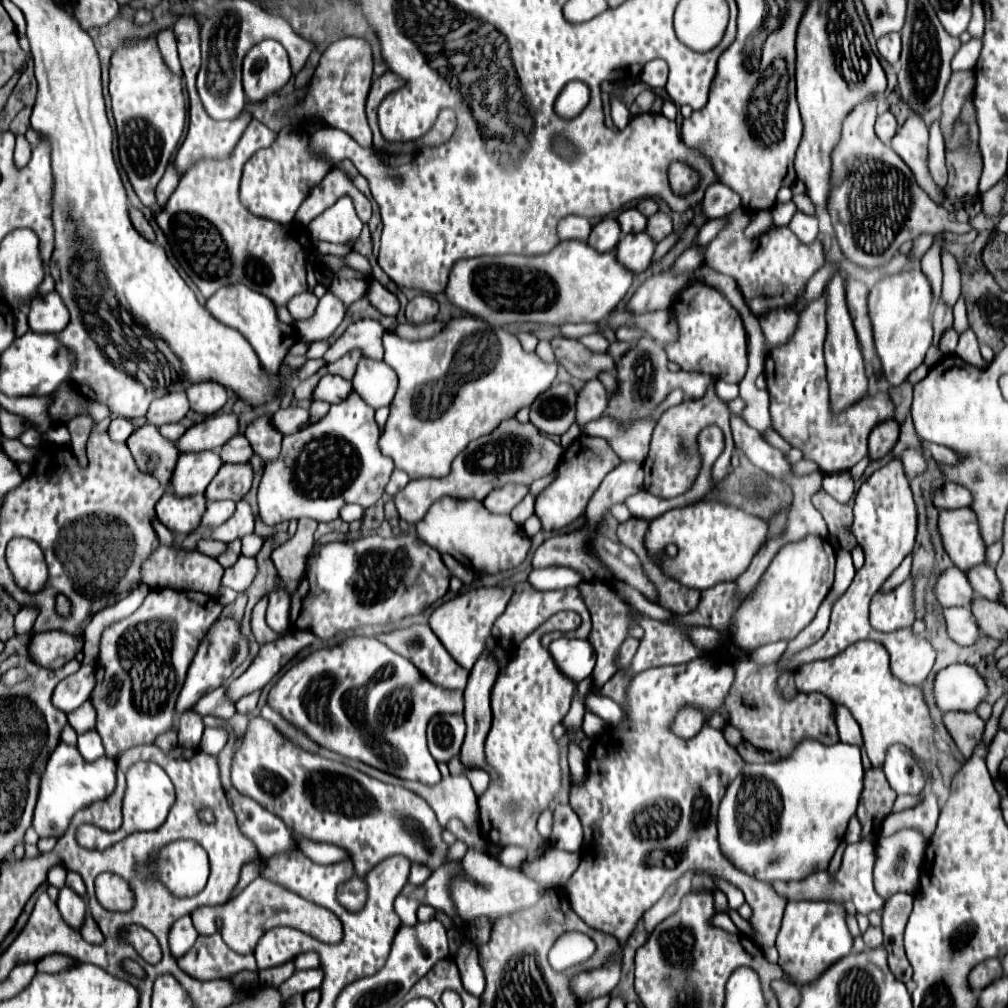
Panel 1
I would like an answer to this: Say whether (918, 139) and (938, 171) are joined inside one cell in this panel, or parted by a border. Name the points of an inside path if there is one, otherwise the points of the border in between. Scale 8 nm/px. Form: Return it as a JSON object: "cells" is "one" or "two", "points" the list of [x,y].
{"cells":"two","points":[[929,129],[927,165],[930,176],[941,195]]}

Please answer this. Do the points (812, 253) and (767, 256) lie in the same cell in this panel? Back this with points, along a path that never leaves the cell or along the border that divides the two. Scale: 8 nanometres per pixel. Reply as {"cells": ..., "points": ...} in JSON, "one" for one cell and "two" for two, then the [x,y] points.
{"cells":"one","points":[[790,261]]}

